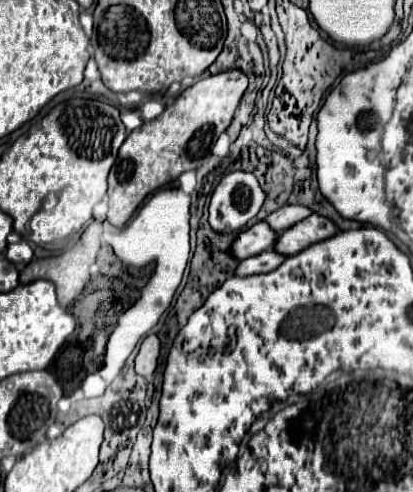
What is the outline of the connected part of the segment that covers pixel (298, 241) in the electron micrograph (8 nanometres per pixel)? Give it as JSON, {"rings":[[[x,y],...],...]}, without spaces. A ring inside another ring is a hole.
{"rings":[[[310,215],[306,217],[304,221],[296,223],[294,227],[286,229],[274,249],[280,251],[282,255],[296,255],[300,253],[302,249],[318,243],[318,241],[324,241],[324,239],[330,239],[332,235],[336,235],[340,229],[334,221],[330,221],[328,217],[322,217],[322,215]]]}

